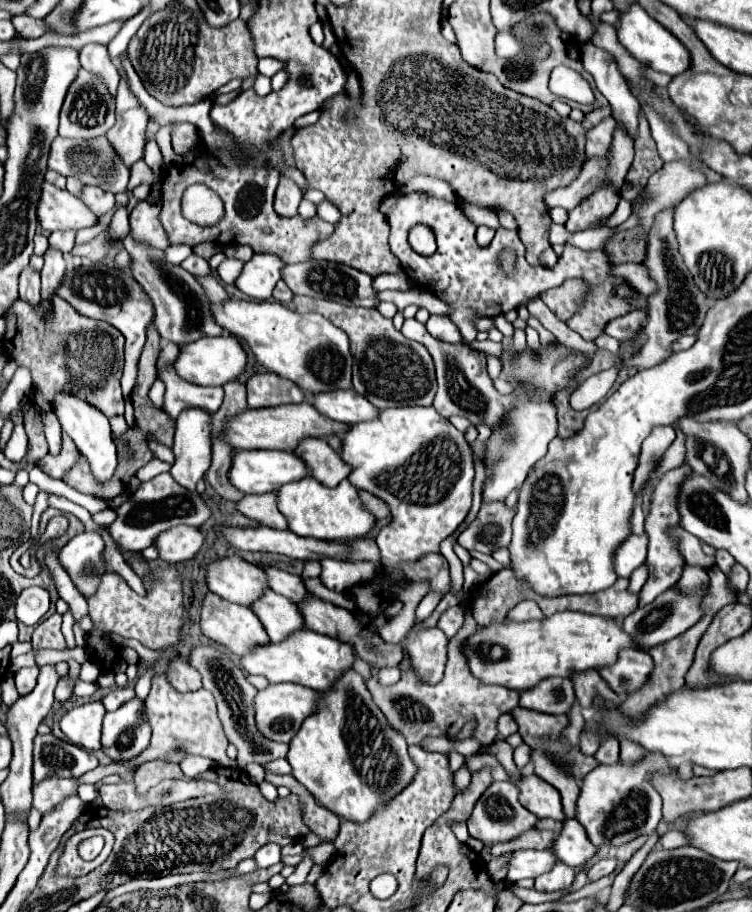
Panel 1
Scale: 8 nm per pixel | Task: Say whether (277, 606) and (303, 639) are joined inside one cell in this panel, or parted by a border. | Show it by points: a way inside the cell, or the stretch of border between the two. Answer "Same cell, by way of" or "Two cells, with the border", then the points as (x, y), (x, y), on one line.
Two cells, with the border (270, 641), (283, 641), (287, 636), (289, 636), (289, 634), (292, 634), (293, 632), (296, 632), (297, 630), (300, 630), (304, 627)

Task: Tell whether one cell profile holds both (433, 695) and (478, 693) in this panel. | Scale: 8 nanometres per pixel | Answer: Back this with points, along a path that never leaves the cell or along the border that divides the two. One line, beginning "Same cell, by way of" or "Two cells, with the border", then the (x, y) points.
Same cell, by way of (428, 701)

